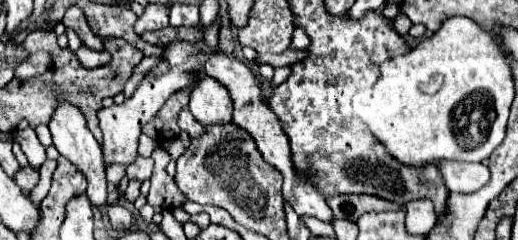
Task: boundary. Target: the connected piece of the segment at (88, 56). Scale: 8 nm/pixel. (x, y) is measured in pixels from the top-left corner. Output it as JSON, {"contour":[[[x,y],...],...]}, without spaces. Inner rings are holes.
{"contour":[[[85,45],[79,47],[79,51],[75,51],[77,59],[81,61],[81,65],[85,69],[95,69],[95,67],[103,67],[111,61],[111,53],[109,51],[93,51],[93,49],[87,49]]]}

